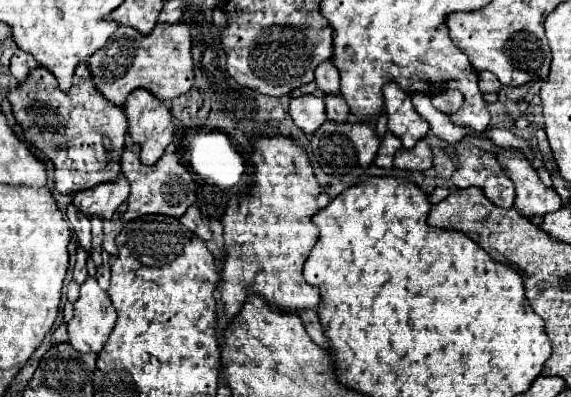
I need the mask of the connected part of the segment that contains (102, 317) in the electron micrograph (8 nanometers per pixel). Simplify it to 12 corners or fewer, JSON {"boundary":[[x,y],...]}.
{"boundary":[[95,278],[81,284],[69,344],[99,354],[117,312]]}

